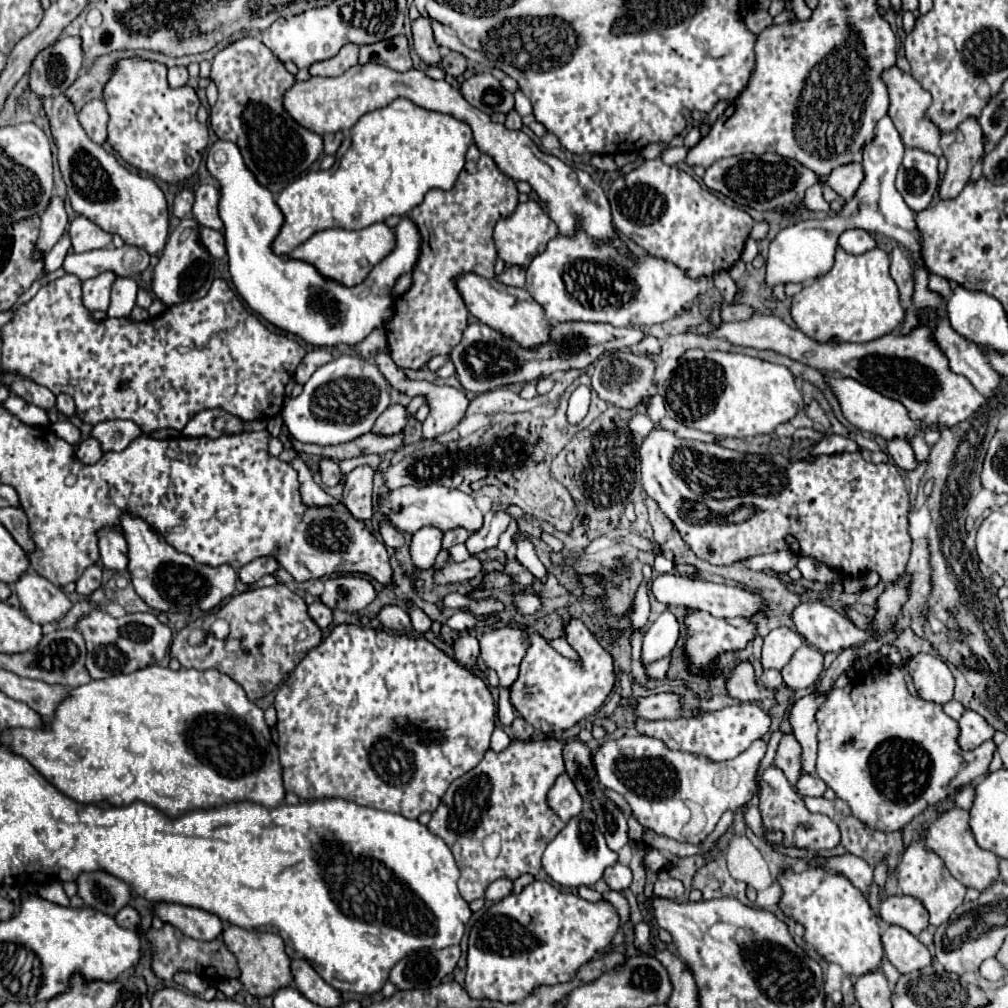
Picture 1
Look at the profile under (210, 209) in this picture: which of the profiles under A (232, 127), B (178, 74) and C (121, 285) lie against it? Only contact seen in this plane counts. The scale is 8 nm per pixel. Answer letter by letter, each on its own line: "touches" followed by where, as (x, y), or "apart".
A: apart
B: apart
C: apart

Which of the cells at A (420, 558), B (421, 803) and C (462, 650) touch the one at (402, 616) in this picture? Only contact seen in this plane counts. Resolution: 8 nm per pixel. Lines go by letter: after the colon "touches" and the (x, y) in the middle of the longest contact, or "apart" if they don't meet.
A: apart
B: touches (396, 632)
C: apart

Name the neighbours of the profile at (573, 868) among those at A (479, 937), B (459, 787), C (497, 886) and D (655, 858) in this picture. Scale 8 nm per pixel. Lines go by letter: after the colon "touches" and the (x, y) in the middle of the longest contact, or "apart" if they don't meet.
A: touches (559, 885)
B: touches (548, 844)
C: apart
D: apart

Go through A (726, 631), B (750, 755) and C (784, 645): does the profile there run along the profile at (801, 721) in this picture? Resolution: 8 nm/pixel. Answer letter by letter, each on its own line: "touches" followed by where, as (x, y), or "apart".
A: apart
B: apart
C: apart

